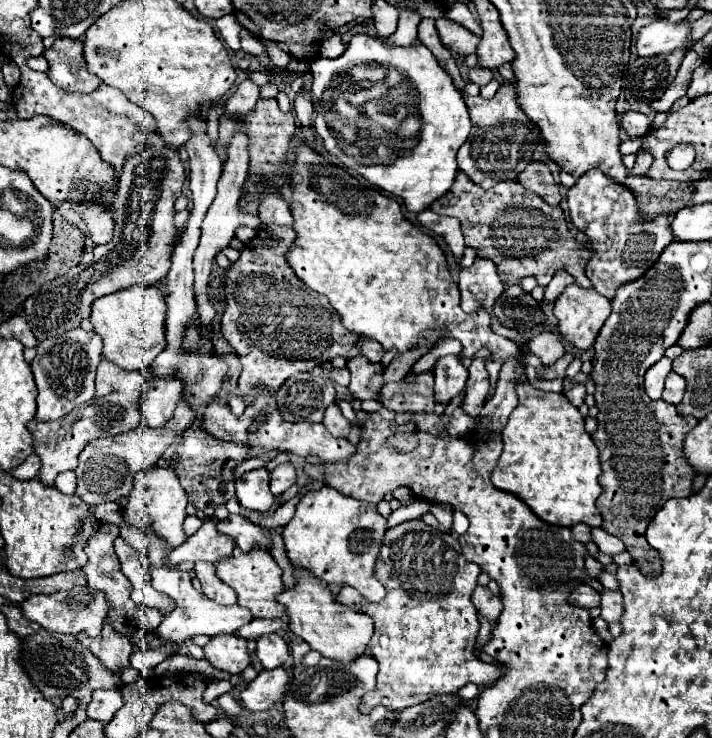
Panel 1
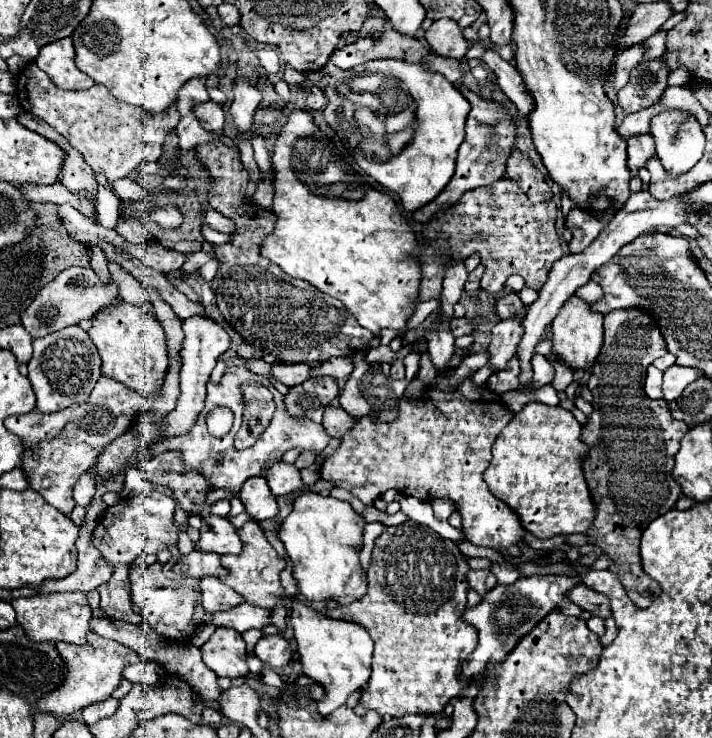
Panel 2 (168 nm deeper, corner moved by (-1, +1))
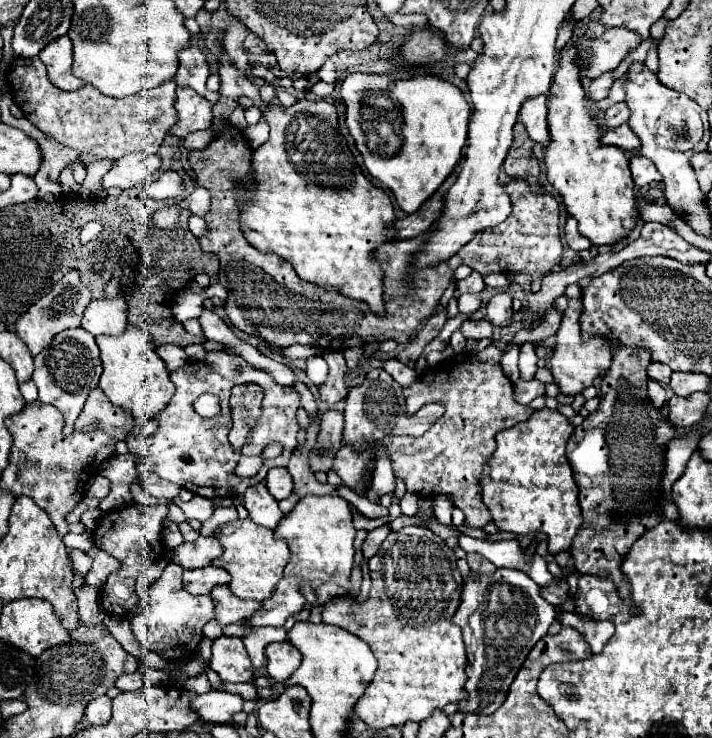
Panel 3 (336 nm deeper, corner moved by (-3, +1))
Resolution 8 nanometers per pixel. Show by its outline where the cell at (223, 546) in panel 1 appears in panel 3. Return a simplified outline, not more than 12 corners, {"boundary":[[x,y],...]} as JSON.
{"boundary":[[215,565],[183,571],[183,587],[193,595],[229,583],[231,575]]}

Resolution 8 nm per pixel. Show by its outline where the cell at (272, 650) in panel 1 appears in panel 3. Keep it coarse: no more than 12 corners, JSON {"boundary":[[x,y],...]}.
{"boundary":[[289,641],[265,647],[267,673],[279,683],[301,663]]}

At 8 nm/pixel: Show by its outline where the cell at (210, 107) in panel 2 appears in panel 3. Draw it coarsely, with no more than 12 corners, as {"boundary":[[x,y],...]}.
{"boundary":[[177,89],[179,121],[171,133],[185,137],[209,129],[211,103],[191,89]]}

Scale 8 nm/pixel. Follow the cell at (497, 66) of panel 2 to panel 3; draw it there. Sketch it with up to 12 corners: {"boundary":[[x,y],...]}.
{"boundary":[[545,95],[527,99],[519,121],[529,137],[547,145]]}

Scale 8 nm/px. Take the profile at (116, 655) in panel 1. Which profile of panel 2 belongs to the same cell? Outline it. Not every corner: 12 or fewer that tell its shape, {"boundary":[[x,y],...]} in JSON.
{"boundary":[[89,633],[55,643],[63,683],[35,703],[57,719],[109,699],[137,651]]}

